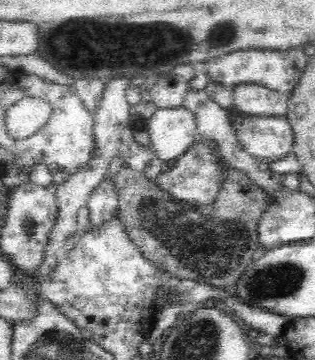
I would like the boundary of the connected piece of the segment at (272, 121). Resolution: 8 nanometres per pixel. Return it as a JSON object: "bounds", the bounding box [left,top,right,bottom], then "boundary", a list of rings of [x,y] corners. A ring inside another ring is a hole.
{"bounds":[231,117,293,162],"boundary":[[[246,117],[231,126],[239,148],[268,162],[281,159],[292,151],[293,131],[283,117]]]}

